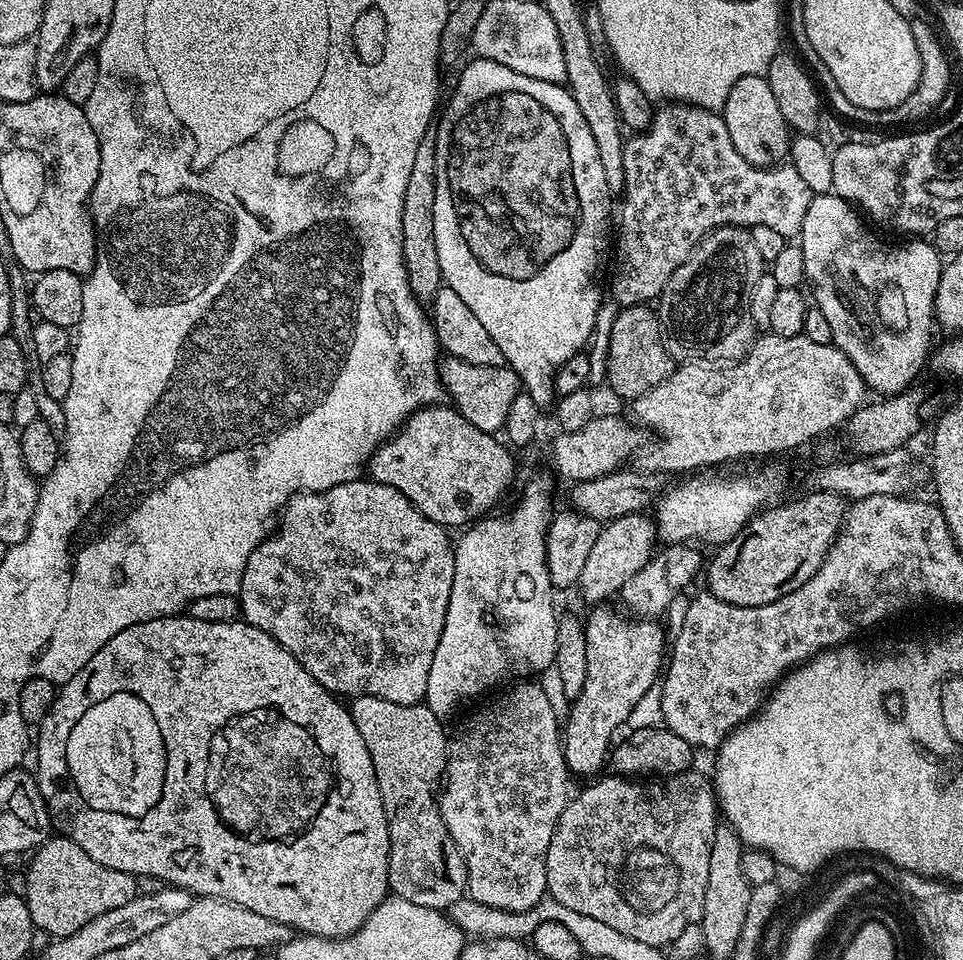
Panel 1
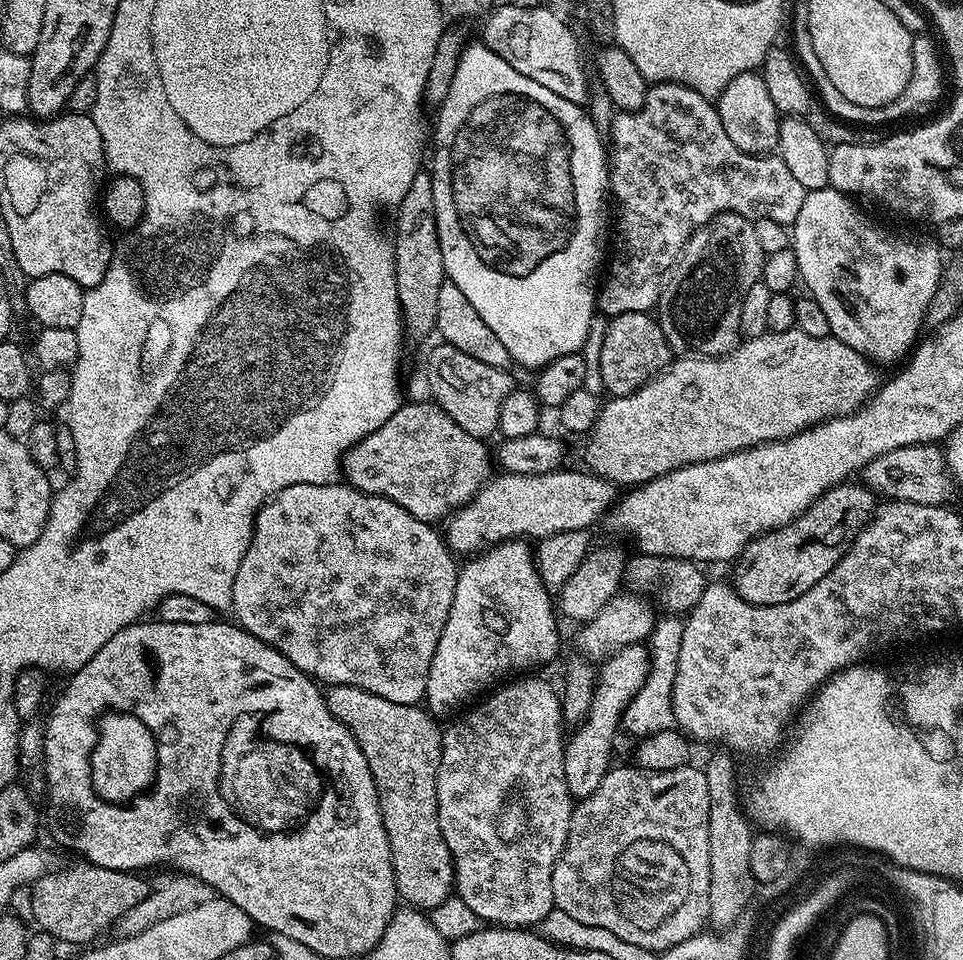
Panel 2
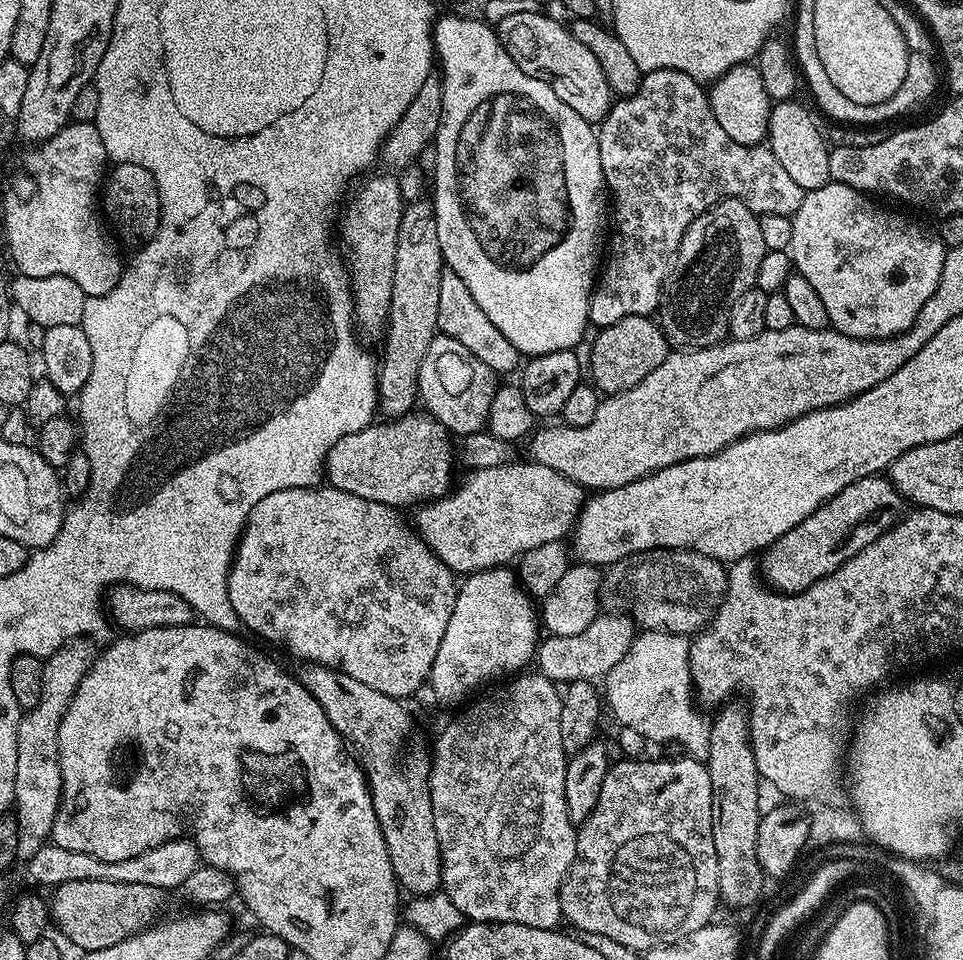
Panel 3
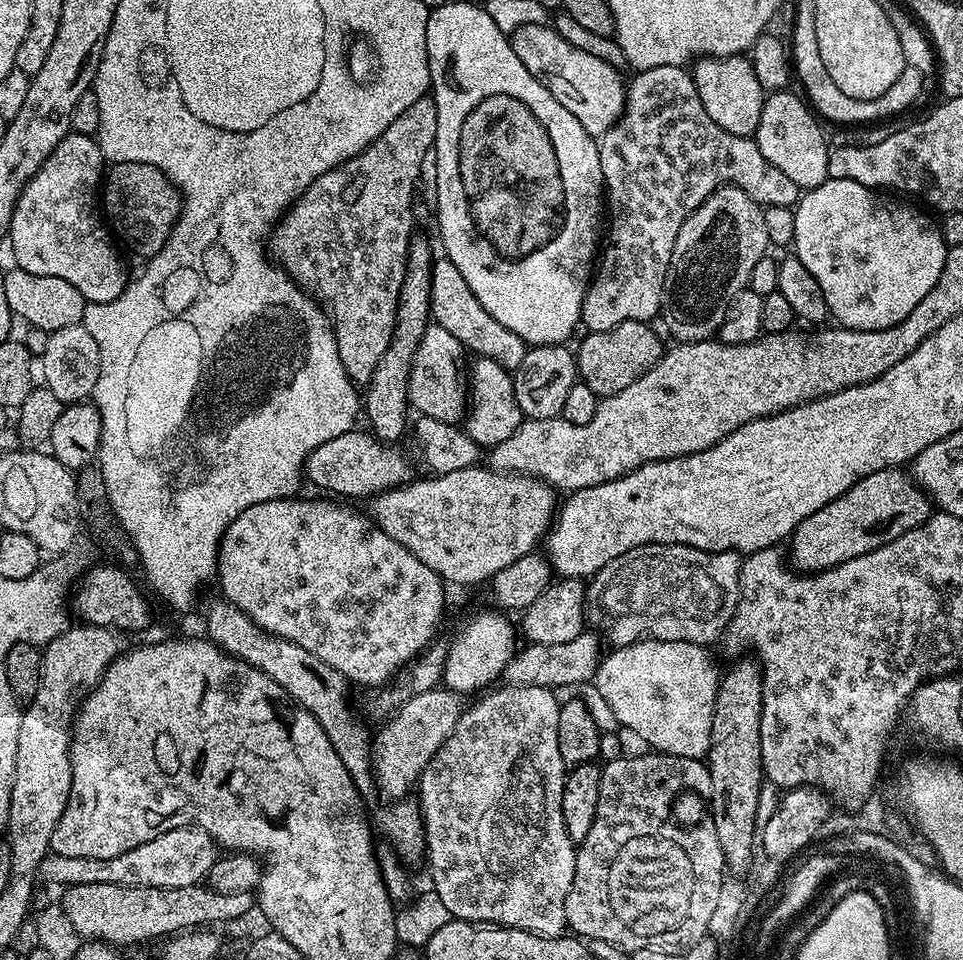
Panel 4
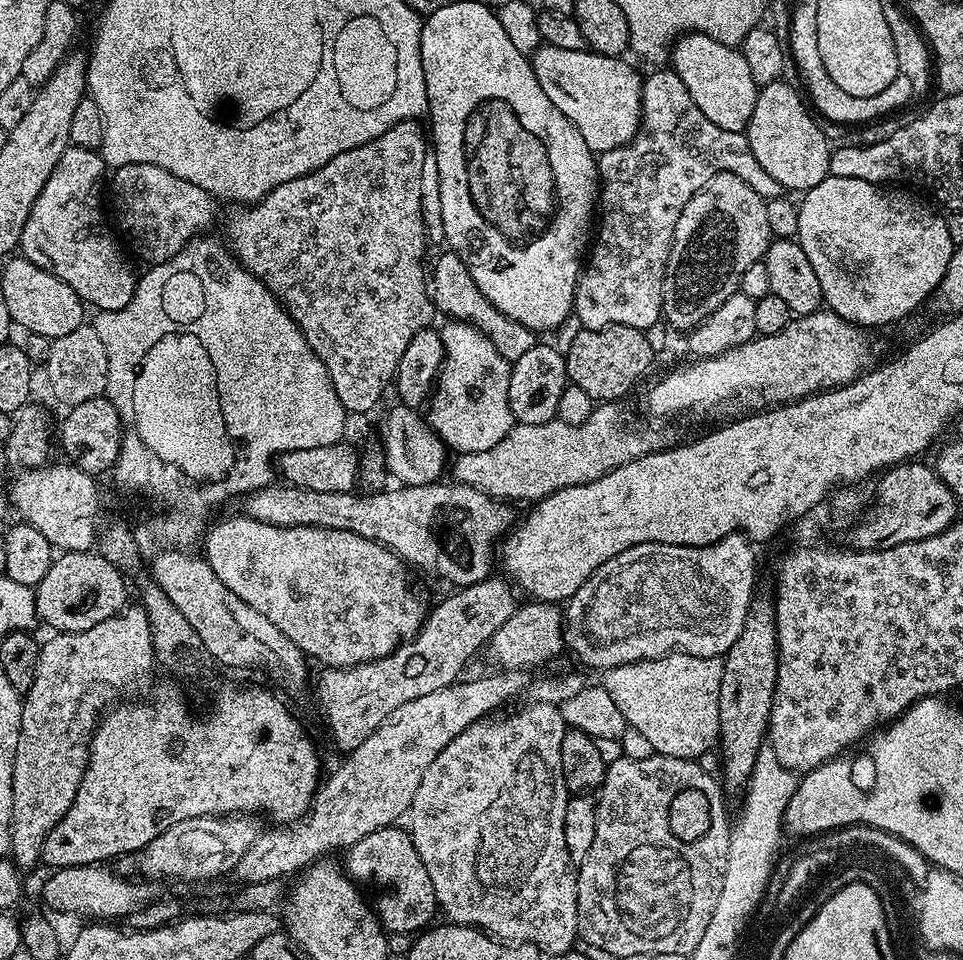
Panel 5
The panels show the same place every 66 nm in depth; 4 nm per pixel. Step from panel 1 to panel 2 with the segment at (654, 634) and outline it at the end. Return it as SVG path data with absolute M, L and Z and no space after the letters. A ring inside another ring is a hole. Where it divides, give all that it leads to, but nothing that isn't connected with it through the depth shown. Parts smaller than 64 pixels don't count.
M643 643L631 644L607 657L599 665L596 677L594 700L590 702L590 710L586 718L575 729L572 737L567 737L564 746L564 773L566 786L573 801L585 800L594 790L598 790L598 782L608 773L612 756L612 743L616 740L616 728L621 727L621 720L627 706L646 682L649 666L649 649Z

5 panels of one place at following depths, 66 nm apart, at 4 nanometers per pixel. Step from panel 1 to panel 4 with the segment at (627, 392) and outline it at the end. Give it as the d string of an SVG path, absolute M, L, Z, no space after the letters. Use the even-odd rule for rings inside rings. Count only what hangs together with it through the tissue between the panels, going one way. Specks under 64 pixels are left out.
M631 320L618 322L618 326L610 330L588 332L580 349L577 347L574 352L579 379L601 398L626 390L630 382L638 382L638 378L653 368L666 351L666 344L660 341L652 327L643 320Z

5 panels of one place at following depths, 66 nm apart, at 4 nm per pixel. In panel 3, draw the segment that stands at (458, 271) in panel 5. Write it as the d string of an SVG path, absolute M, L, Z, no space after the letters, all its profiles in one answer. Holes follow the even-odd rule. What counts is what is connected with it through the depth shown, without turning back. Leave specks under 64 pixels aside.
M451 270L441 274L437 326L443 335L454 338L454 342L462 342L462 346L466 346L466 350L470 350L478 362L486 362L494 373L515 373L521 367L522 353L516 349L514 342L510 342L510 338L506 338L506 334L502 334L502 330L498 330L498 326L494 326L494 322L490 322L490 318L486 318L482 306L474 302L474 294L470 294L466 282L462 282L462 278Z

